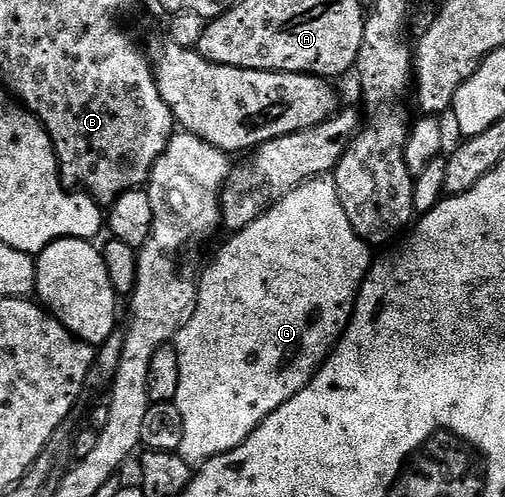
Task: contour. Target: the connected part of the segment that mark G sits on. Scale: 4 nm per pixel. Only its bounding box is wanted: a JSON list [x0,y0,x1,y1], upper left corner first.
[175,176,371,467]

